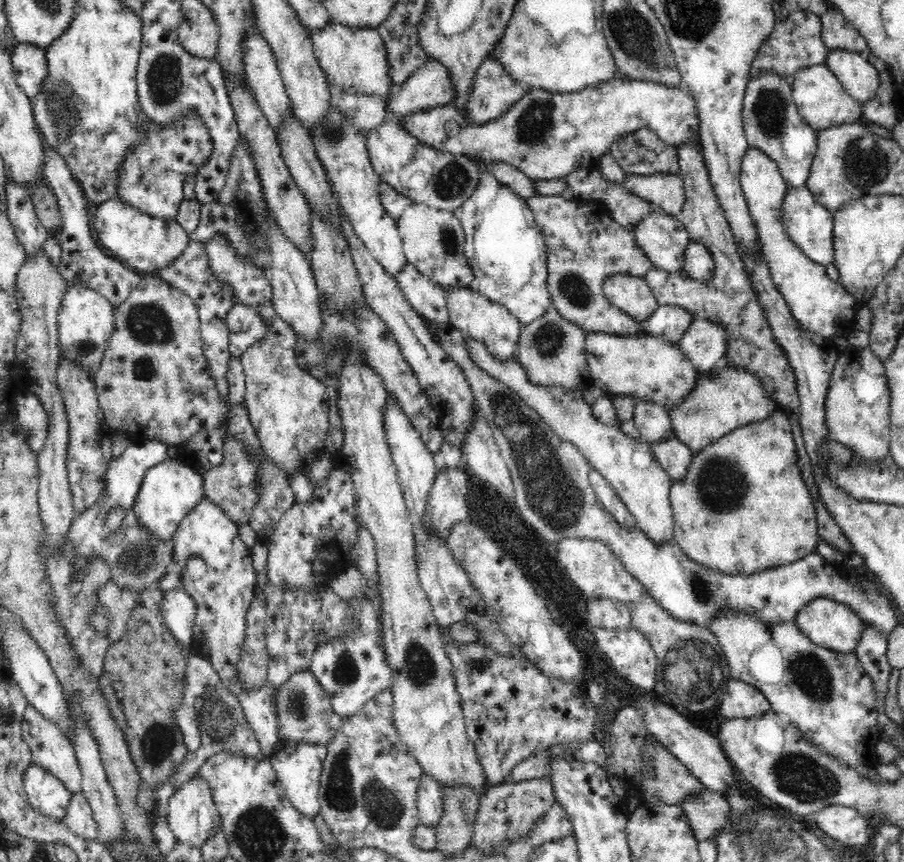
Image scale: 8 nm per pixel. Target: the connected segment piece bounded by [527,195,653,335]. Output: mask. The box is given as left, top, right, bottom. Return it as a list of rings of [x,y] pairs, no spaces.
[[[534,195],[527,198],[527,205],[534,214],[534,224],[542,232],[547,248],[547,287],[551,294],[551,304],[558,314],[588,332],[604,332],[615,335],[637,335],[644,333],[642,326],[620,309],[616,309],[605,297],[602,284],[612,274],[644,277],[653,267],[650,259],[636,242],[634,232],[612,219],[606,206],[600,201],[590,201],[588,218],[578,218],[580,199],[574,196],[566,199],[562,195]]]

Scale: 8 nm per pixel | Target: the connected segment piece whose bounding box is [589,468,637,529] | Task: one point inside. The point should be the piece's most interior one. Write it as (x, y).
(608, 498)

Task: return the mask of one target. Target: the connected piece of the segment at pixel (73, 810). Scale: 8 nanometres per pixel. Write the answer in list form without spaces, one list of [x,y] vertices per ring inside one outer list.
[[[82,792],[73,794],[63,821],[75,835],[86,840],[97,840],[98,823],[93,817],[93,810]]]

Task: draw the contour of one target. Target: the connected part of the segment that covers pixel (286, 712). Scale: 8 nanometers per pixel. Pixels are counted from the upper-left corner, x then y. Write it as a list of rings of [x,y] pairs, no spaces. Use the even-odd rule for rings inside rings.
[[[299,670],[282,683],[276,696],[273,696],[273,708],[278,725],[280,740],[296,740],[327,745],[331,738],[342,728],[343,717],[336,714],[318,679],[309,671]]]

